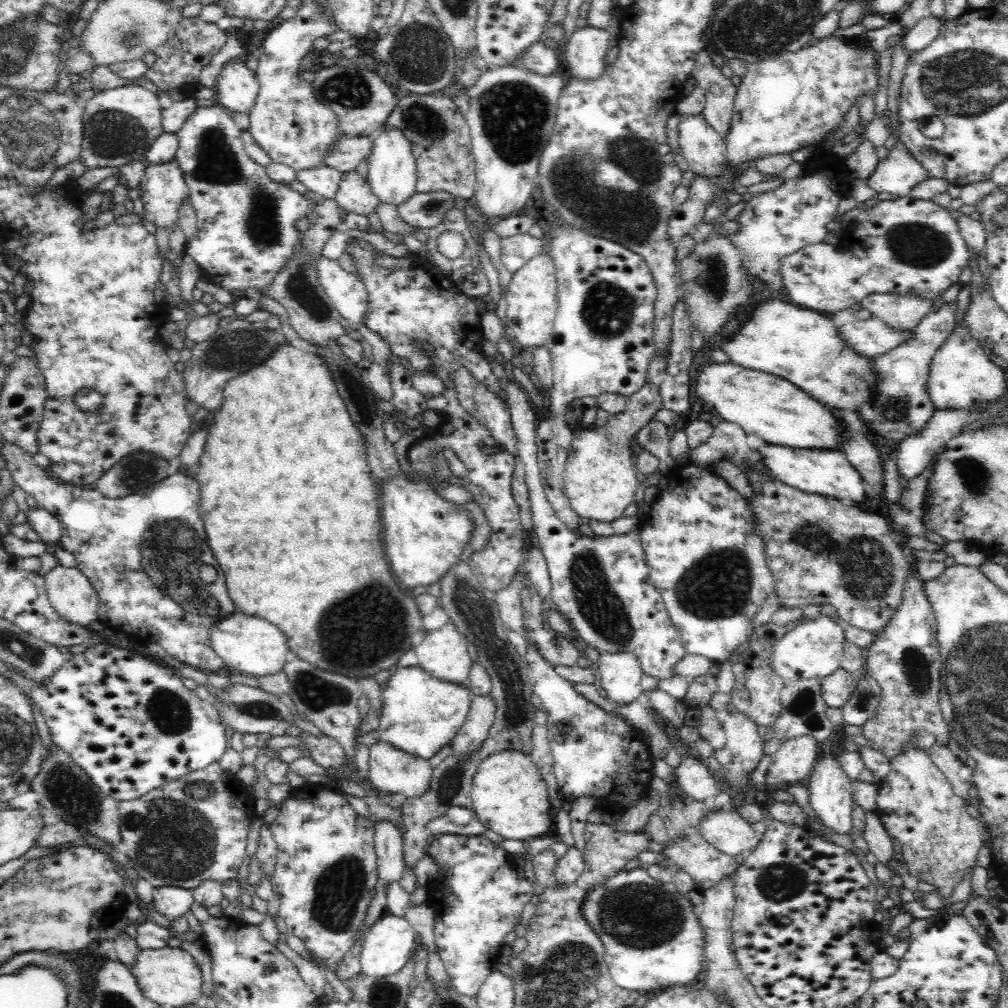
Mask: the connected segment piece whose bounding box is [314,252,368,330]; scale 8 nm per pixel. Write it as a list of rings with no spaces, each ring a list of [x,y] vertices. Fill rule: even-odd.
[[[318,252],[314,259],[317,277],[332,306],[340,313],[345,325],[357,330],[363,321],[368,304],[368,293],[357,272],[348,274],[336,260],[329,260]]]

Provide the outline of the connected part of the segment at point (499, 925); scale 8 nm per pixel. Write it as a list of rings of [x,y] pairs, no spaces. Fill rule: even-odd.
[[[442,834],[438,835],[438,838],[432,842],[430,848],[428,848],[428,856],[431,856],[438,864],[438,872],[436,878],[434,878],[432,884],[427,889],[427,904],[432,907],[436,916],[434,916],[434,938],[436,946],[438,946],[438,954],[445,966],[446,972],[451,980],[452,986],[456,989],[456,992],[460,995],[469,996],[470,998],[476,998],[481,984],[486,980],[486,977],[494,970],[496,960],[500,956],[499,950],[504,944],[504,937],[508,932],[514,930],[515,924],[520,922],[520,914],[525,904],[528,904],[532,895],[534,895],[534,888],[529,882],[524,880],[522,874],[517,870],[514,861],[511,860],[511,854],[508,854],[504,848],[501,848],[499,844],[490,842],[484,835],[479,836],[465,836],[465,835],[450,835]]]

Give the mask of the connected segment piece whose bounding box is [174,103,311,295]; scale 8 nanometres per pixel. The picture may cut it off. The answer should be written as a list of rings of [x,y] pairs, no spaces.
[[[213,104],[209,107],[196,107],[186,119],[178,135],[178,150],[174,159],[178,161],[189,190],[189,199],[196,210],[198,234],[187,241],[184,254],[192,257],[200,271],[208,274],[212,282],[238,295],[248,288],[264,291],[274,276],[294,256],[300,246],[303,233],[296,228],[298,220],[305,218],[311,206],[310,200],[288,185],[274,182],[266,172],[266,167],[256,163],[244,151],[242,129],[236,127],[232,113],[226,108]]]

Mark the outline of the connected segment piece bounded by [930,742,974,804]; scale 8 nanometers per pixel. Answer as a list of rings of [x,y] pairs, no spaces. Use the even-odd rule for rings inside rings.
[[[936,742],[930,752],[932,762],[945,774],[949,783],[953,786],[955,795],[964,799],[964,802],[970,799],[968,790],[973,785],[973,764],[966,764],[957,758],[949,746],[943,746]]]

